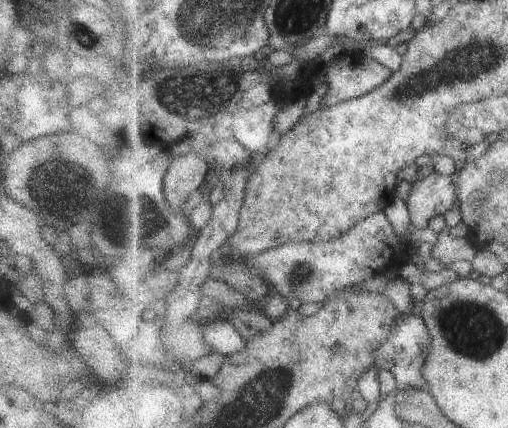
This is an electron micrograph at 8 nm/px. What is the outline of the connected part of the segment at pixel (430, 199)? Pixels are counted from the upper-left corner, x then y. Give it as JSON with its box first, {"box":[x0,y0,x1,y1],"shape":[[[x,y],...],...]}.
{"box":[407,171,457,228],"shape":[[[434,171],[423,180],[415,181],[407,205],[411,221],[417,227],[429,228],[430,221],[455,207],[457,189],[450,175]]]}

